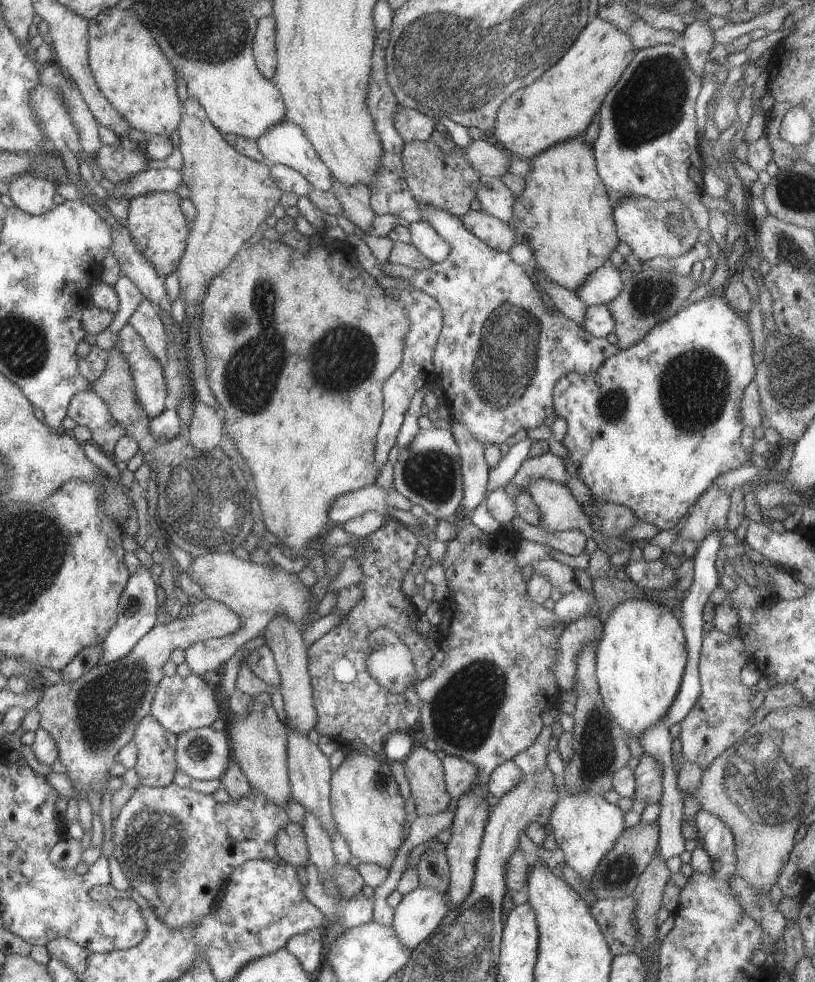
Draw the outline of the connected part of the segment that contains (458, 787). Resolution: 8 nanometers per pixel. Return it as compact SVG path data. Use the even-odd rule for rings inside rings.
M449 755L443 756L440 761L443 767L445 788L450 797L463 796L477 782L477 770L470 762L464 762L461 758Z

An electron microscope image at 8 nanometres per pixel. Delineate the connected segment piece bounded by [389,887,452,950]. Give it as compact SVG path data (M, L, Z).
M415 888L409 894L401 897L399 904L393 909L393 920L391 928L395 930L395 936L399 938L401 946L405 948L415 948L422 940L425 940L431 932L444 920L445 914L452 908L443 902L443 893L431 888Z

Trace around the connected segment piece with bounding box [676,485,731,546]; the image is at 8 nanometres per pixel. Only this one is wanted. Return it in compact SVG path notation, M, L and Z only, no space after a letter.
M708 485L708 488L696 498L691 514L685 518L683 527L677 532L678 540L689 540L699 546L709 532L724 535L729 530L727 512L730 504L727 492L719 490L717 486Z

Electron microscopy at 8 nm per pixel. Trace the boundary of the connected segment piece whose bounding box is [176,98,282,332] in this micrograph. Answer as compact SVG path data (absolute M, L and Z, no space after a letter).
M186 98L182 111L177 128L182 156L181 180L187 186L191 204L195 206L195 218L188 224L187 242L176 275L179 295L184 303L183 326L185 332L189 332L194 318L196 321L192 328L199 330L203 314L202 300L207 294L209 282L231 262L231 258L242 248L241 244L273 212L282 191L271 178L270 165L255 162L235 152L209 122L195 98Z

